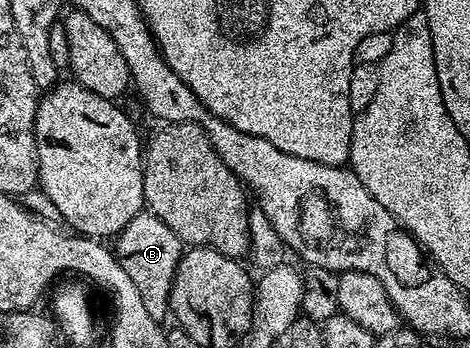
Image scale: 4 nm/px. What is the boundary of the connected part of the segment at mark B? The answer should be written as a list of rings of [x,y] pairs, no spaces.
[[[144,211],[128,223],[114,238],[113,252],[121,263],[125,275],[133,279],[133,287],[141,294],[141,303],[154,321],[166,322],[173,279],[177,275],[179,260],[185,252],[185,244],[150,211]]]

